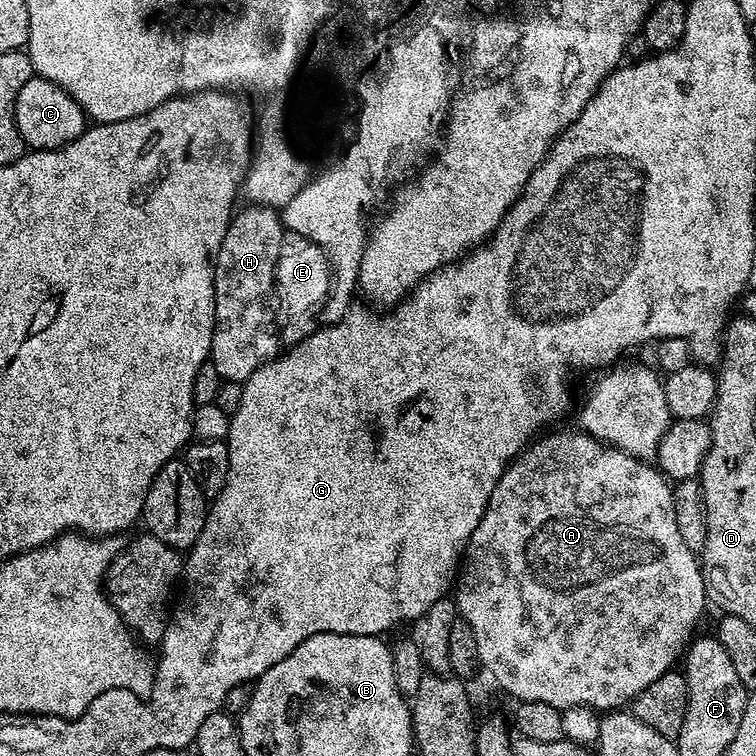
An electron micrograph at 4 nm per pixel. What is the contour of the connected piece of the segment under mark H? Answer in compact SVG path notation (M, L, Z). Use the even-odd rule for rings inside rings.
M250 206L245 212L237 211L228 223L226 238L216 259L214 278L214 298L216 299L216 321L212 335L212 354L210 361L220 375L221 381L249 380L263 364L267 364L281 351L282 340L277 328L277 283L276 264L279 261L279 247L282 246L286 231L282 216L272 206Z

